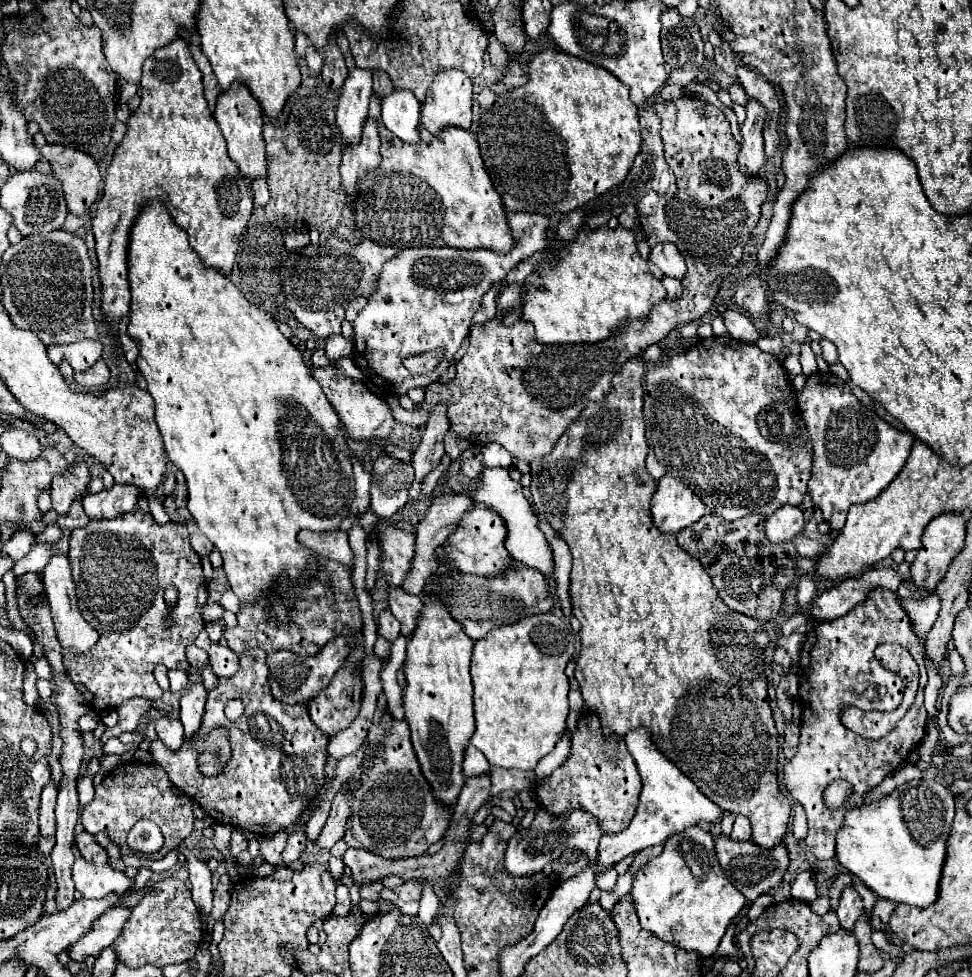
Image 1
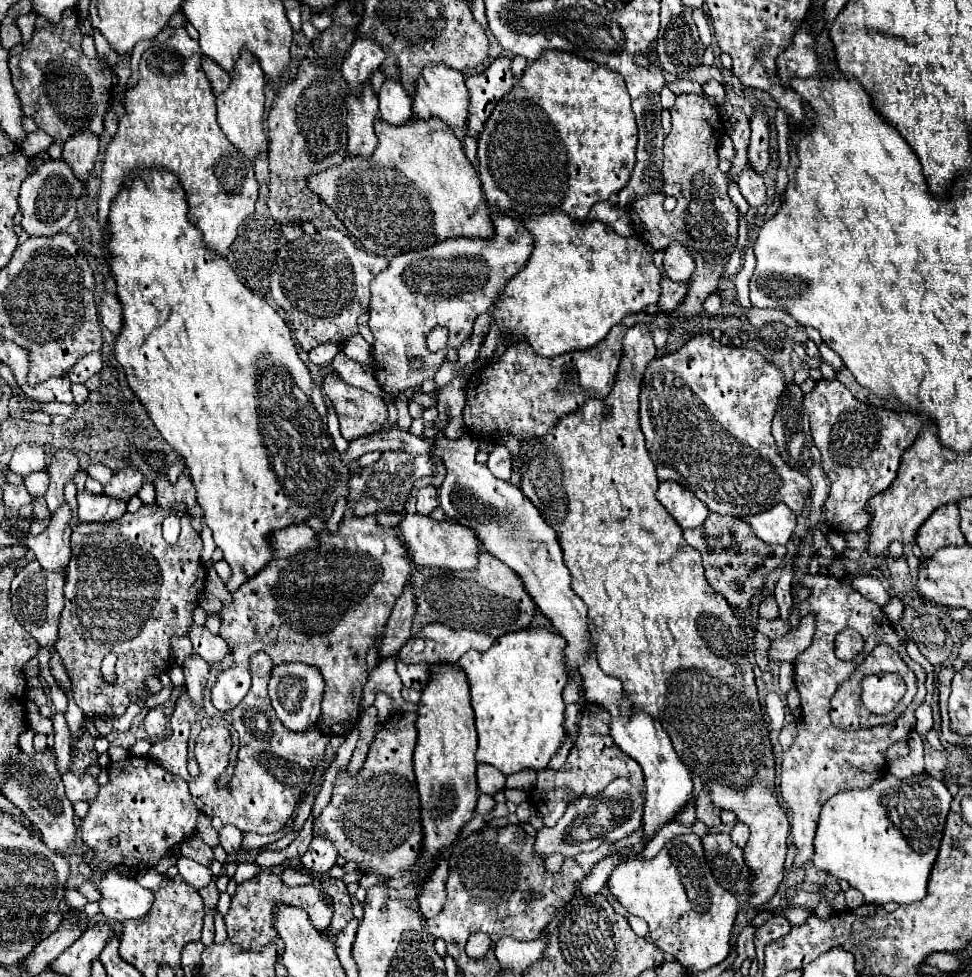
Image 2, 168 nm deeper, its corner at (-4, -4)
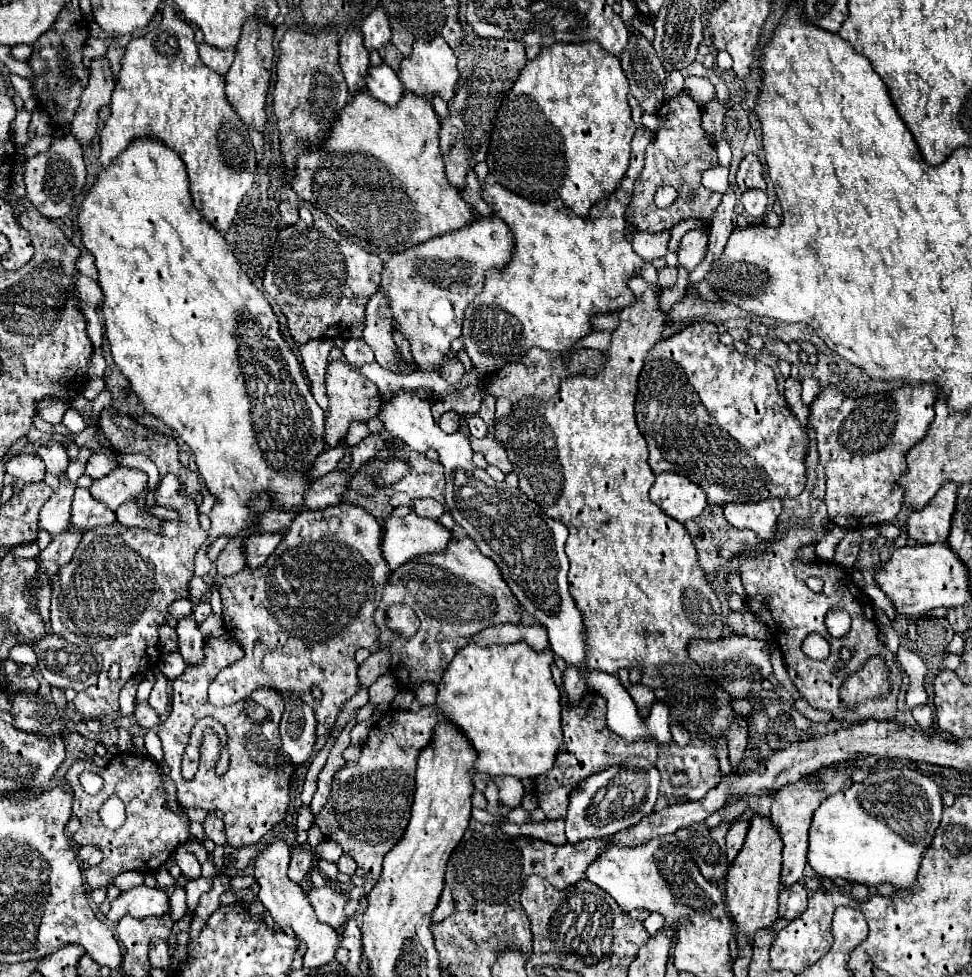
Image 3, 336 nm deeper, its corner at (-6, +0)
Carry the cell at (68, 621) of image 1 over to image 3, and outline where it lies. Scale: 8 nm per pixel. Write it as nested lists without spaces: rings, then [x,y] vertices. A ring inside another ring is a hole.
[[[62,477],[60,487],[40,509],[40,529],[46,529],[50,535],[58,535],[64,533],[64,529],[68,529],[74,489],[76,485],[66,477]]]

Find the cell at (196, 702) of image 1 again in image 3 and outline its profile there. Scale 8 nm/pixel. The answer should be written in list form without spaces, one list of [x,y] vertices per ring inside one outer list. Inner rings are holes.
[[[192,615],[180,617],[176,625],[178,649],[186,665],[198,665],[204,659],[204,635],[198,629],[198,623]]]

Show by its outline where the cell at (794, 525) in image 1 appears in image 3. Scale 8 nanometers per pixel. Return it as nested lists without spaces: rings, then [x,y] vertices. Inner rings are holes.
[[[762,499],[762,501],[748,501],[748,503],[730,501],[722,505],[722,511],[724,511],[724,519],[730,525],[738,529],[750,529],[760,539],[770,541],[774,539],[776,521],[778,515],[782,513],[782,505],[778,499]]]

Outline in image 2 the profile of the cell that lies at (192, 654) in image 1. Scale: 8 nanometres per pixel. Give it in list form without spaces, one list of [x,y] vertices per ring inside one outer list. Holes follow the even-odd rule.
[[[182,637],[182,639],[172,639],[172,659],[176,665],[184,665],[184,661],[188,657],[194,655],[194,649],[192,649],[192,641],[188,637]]]

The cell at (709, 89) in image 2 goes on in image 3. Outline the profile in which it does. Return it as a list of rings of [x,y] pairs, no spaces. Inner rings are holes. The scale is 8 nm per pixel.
[[[688,77],[684,89],[686,89],[686,93],[688,93],[700,107],[706,105],[706,101],[710,101],[710,99],[716,97],[714,85],[712,85],[708,79],[702,79],[702,77]]]

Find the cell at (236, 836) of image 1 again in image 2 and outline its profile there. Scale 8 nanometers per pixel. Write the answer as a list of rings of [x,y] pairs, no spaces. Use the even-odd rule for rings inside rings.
[[[224,825],[224,829],[220,831],[220,845],[224,847],[228,855],[234,855],[242,849],[242,839],[244,835],[238,829],[234,829],[232,825]]]

